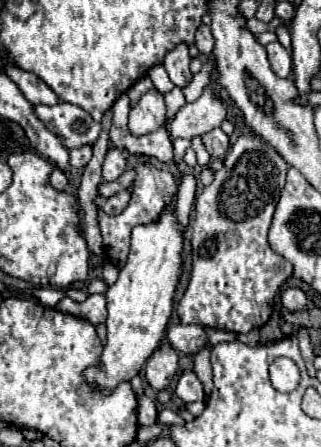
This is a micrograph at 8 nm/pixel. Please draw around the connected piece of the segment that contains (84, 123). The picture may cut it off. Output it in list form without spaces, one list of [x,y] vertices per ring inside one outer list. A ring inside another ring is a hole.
[[[70,103],[56,105],[34,105],[36,117],[46,125],[48,131],[60,137],[66,149],[78,149],[96,143],[102,127],[84,109]]]

